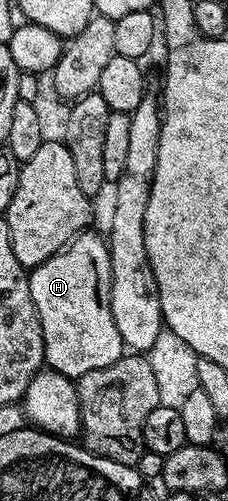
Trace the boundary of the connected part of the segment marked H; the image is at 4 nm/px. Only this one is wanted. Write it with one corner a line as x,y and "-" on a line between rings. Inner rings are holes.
91,231
80,232
61,251
30,269
29,272
29,294
33,298
33,306
41,322
43,358
46,367
50,371
72,378
89,374
89,370
101,370
101,366
109,366
125,355
125,345
117,330
117,322
113,322
111,263
107,241
100,233
98,236

